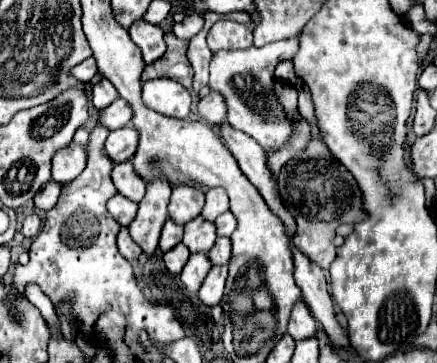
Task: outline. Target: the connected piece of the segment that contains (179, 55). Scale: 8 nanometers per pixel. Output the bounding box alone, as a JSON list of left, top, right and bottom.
[142,33,192,89]

